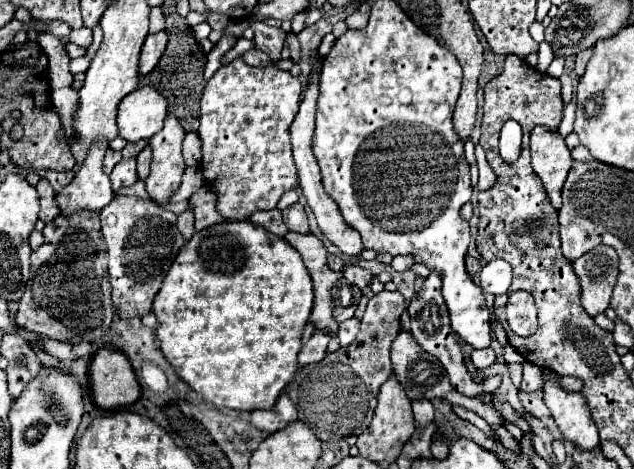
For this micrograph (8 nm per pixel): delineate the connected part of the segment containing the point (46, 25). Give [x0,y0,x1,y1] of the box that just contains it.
[19,18,71,36]

